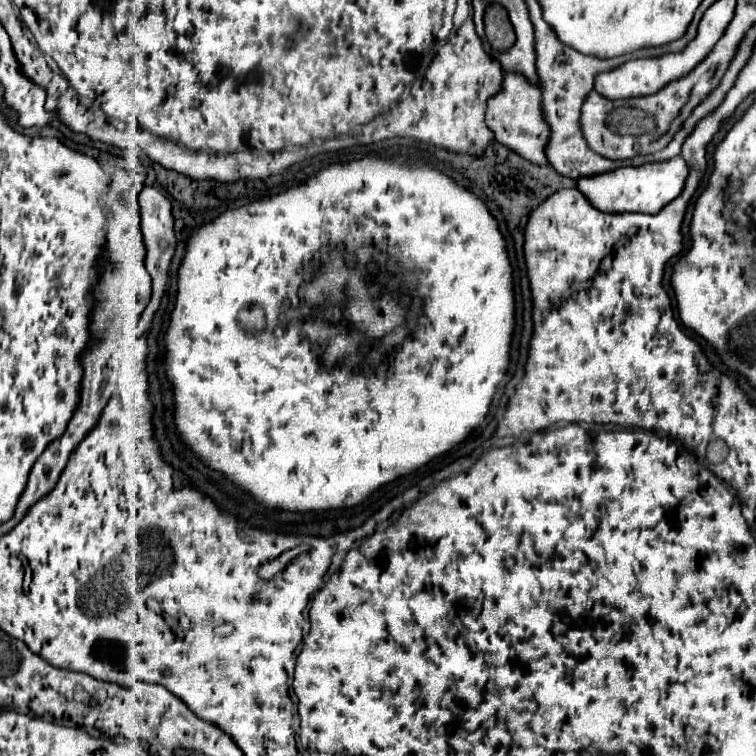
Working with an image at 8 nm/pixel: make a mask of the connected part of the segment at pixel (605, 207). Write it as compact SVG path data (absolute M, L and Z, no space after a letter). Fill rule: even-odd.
M673 157L663 163L645 163L641 167L621 167L611 173L601 173L595 177L577 179L579 191L589 197L591 205L605 213L659 213L667 203L671 203L685 185L687 163L683 157Z

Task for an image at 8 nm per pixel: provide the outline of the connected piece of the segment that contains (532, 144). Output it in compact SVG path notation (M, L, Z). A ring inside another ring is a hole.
M505 73L503 91L491 97L487 103L487 127L495 133L495 139L501 145L519 153L523 159L535 165L549 165L545 155L545 147L549 143L549 127L543 113L541 91L531 85L523 75Z

